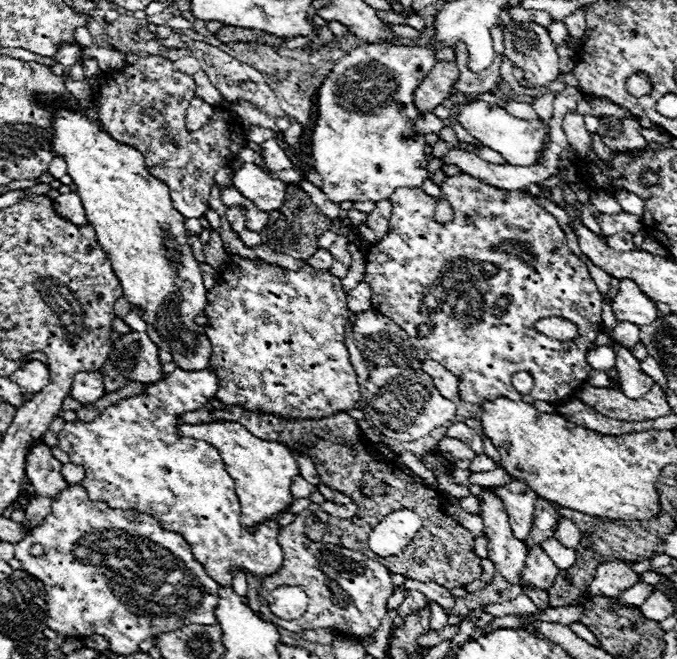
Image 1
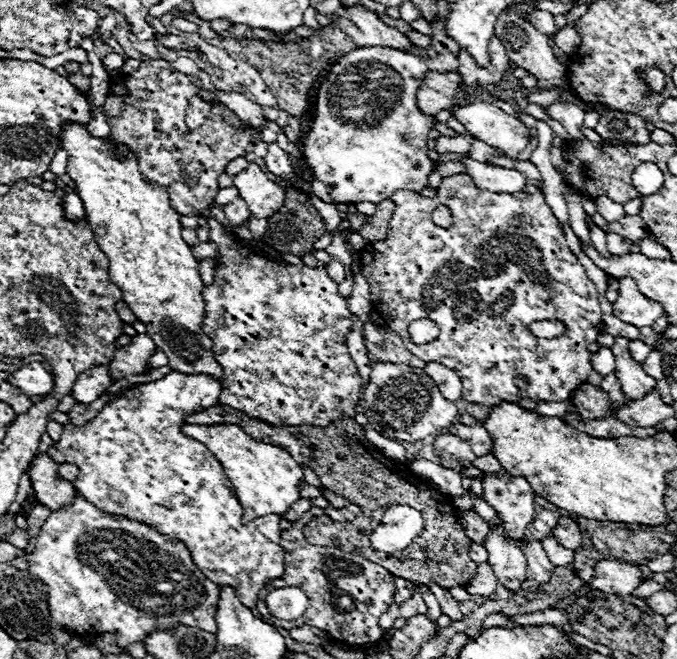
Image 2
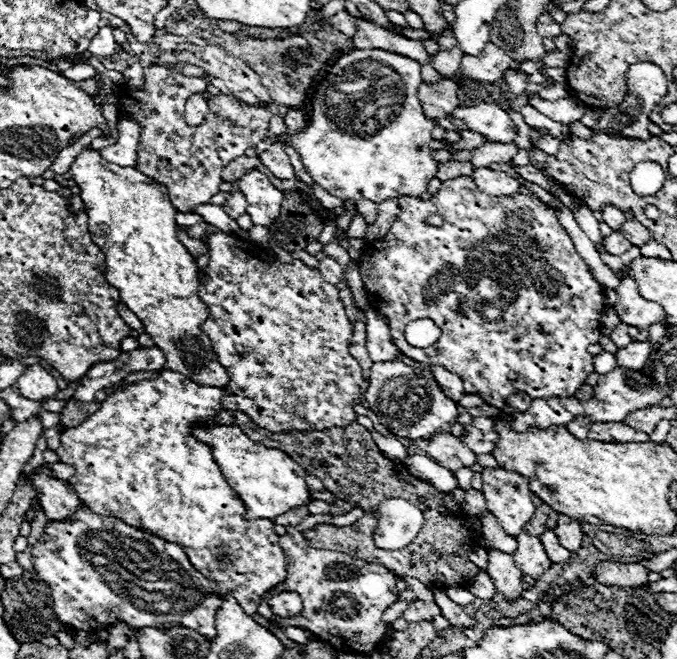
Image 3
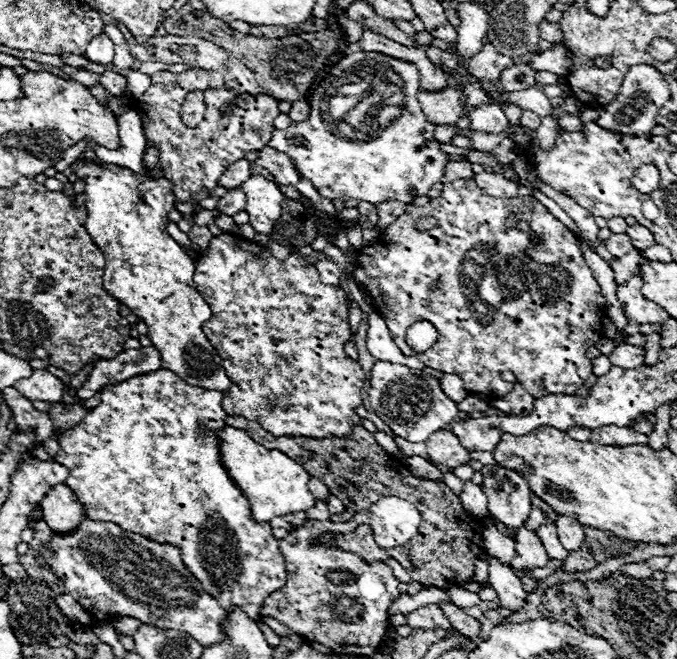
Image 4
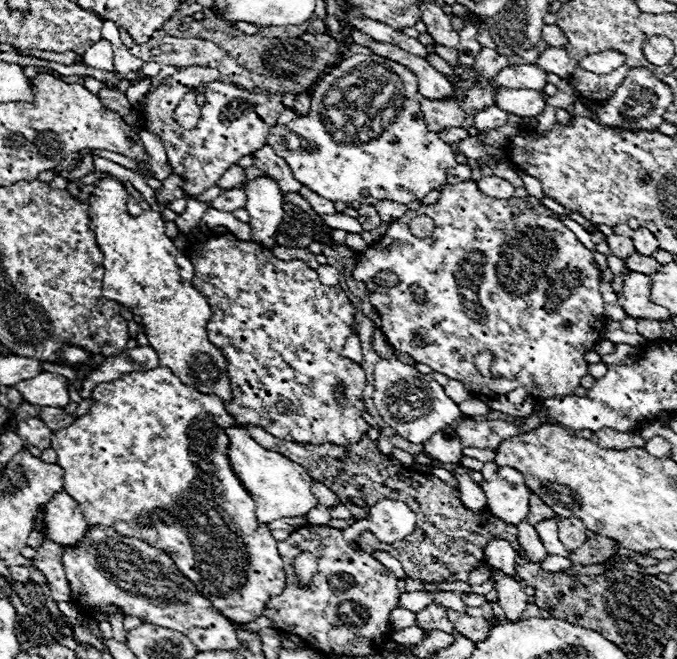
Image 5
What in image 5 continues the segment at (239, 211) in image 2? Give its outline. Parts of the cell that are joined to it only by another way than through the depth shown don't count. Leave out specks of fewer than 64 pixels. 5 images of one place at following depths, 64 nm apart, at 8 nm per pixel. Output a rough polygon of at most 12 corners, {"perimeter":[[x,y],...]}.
{"perimeter":[[242,188],[222,190],[210,202],[212,208],[234,212],[244,208]]}

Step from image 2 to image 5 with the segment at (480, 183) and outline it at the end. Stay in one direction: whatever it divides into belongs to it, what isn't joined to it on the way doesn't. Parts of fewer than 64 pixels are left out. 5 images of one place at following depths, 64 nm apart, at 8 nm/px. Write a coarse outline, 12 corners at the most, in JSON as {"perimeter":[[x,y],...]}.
{"perimeter":[[498,176],[478,180],[492,198],[512,198],[514,186]]}

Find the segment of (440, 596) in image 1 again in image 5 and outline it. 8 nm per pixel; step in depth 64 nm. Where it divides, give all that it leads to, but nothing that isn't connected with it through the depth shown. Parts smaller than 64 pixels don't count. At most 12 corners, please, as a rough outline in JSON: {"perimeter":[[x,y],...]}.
{"perimeter":[[448,608],[454,630],[472,642],[486,640],[492,628],[484,618],[472,618]]}

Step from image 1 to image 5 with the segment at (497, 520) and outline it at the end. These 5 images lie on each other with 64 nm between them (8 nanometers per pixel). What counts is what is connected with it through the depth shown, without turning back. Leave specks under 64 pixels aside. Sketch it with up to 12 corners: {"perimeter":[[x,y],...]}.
{"perimeter":[[494,574],[498,604],[508,620],[520,620],[528,596],[520,584]]}

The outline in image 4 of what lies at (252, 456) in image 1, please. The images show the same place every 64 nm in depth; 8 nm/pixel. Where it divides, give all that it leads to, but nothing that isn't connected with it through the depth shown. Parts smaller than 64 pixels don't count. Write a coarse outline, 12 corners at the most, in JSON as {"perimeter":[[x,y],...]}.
{"perimeter":[[224,426],[220,456],[256,522],[316,504],[308,472]]}

